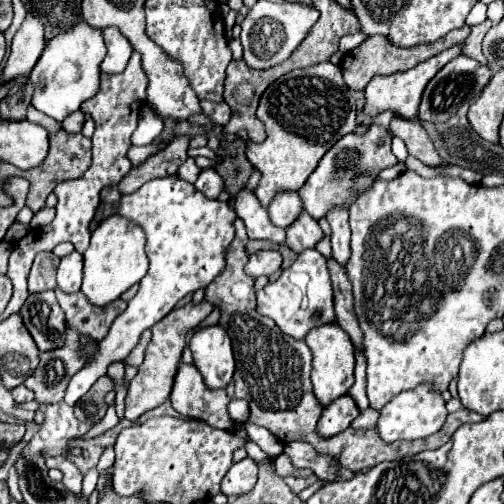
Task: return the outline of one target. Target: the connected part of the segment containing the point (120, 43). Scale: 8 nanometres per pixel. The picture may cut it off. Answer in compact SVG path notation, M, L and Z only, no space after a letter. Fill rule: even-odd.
M110 26L104 28L104 44L108 48L106 58L100 64L100 70L106 74L118 74L124 70L124 66L128 64L128 58L132 54L132 46L130 42L120 34L118 28Z

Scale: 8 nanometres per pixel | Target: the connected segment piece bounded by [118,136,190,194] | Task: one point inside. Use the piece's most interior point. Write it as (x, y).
(166, 163)

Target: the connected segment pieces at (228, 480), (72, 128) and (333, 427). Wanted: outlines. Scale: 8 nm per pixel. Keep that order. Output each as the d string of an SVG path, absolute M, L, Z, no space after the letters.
M244 458L230 466L222 480L222 494L226 496L240 496L254 488L258 476L258 466L252 458Z
M78 110L74 114L70 114L64 122L62 122L62 128L68 132L68 134L78 134L82 130L82 124L84 124L84 114Z
M344 394L340 396L340 400L328 404L328 408L324 408L322 412L322 418L318 420L318 434L322 438L326 436L334 436L334 434L340 434L342 430L346 430L352 420L360 414L356 402Z

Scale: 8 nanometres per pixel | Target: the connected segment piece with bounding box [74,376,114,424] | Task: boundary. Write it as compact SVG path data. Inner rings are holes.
M102 376L74 406L74 412L76 412L76 418L82 420L82 422L92 422L92 424L98 424L106 410L108 410L108 404L104 402L104 396L114 390L114 382L108 378L108 376Z

